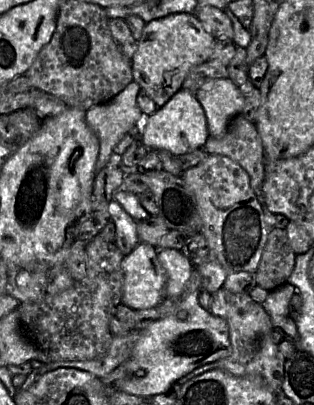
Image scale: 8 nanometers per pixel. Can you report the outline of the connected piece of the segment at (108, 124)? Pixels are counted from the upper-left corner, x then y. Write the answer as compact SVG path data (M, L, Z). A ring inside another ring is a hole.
M136 81L129 83L112 100L92 106L86 111L86 122L99 140L100 150L95 165L95 175L115 159L114 147L144 116L137 104L141 87Z

